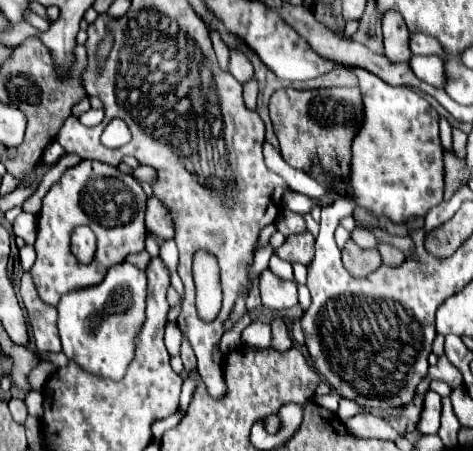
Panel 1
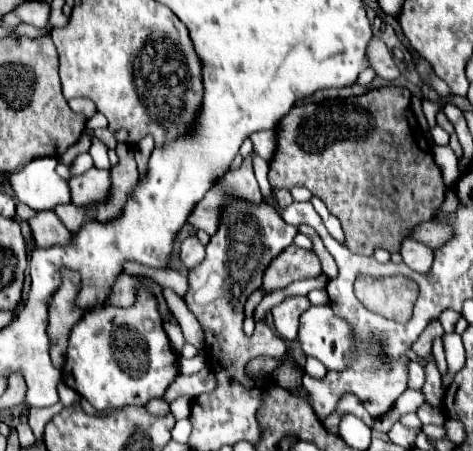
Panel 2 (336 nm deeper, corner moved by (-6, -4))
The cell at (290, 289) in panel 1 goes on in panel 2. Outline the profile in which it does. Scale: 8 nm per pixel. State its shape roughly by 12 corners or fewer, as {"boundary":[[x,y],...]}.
{"boundary":[[286,297],[272,307],[280,337],[298,337],[300,315],[310,307],[308,297]]}

